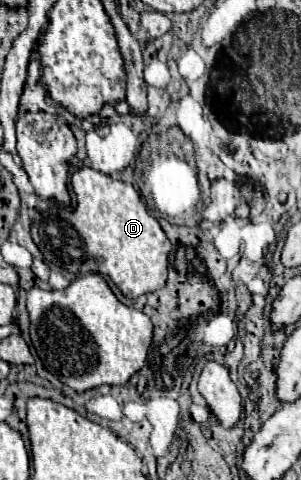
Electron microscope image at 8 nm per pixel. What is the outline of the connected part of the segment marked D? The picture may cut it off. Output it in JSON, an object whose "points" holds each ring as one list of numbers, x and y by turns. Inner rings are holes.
{"points":[[90,167,76,169,72,173,70,183,76,195,76,207,66,211,64,215,50,215,50,209,42,211,32,219,30,225,30,237,38,245,48,265,58,267,60,271,72,275,84,275,92,271,110,277,116,283,116,287,122,291,122,295,128,299,136,299,144,293,160,289,166,283,170,241,160,229,160,223,146,211,146,205,142,203,138,191,130,183,112,179,110,175,104,175]]}

